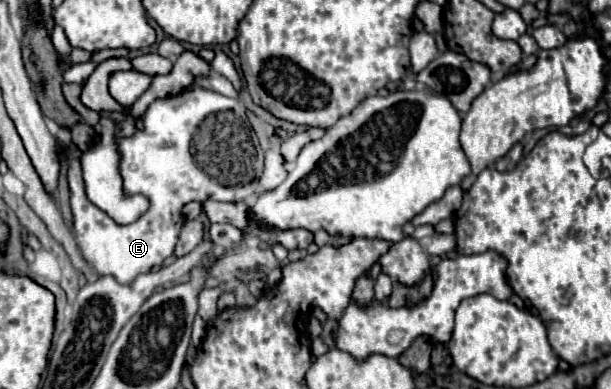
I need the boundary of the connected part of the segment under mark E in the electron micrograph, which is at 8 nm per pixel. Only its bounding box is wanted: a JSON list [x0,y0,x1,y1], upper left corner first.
[66,87,262,283]

